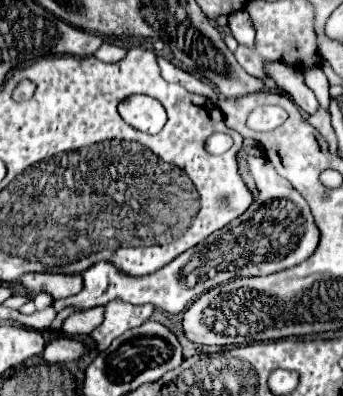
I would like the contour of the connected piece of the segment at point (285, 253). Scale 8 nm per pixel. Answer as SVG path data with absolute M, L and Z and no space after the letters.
M244 155L244 157L248 161L250 175L256 181L258 195L254 203L240 217L236 217L236 221L230 221L224 229L218 229L200 245L194 245L192 249L184 251L164 269L158 269L148 277L128 277L120 273L114 265L100 261L82 273L84 289L68 299L54 301L54 309L62 311L66 307L74 307L82 311L82 309L106 305L108 301L120 297L134 305L152 303L154 307L170 315L176 315L182 313L192 301L196 301L196 297L230 279L270 275L294 267L300 261L308 259L318 247L318 239L320 239L308 203L284 177L280 177L274 171L268 159L254 155Z

